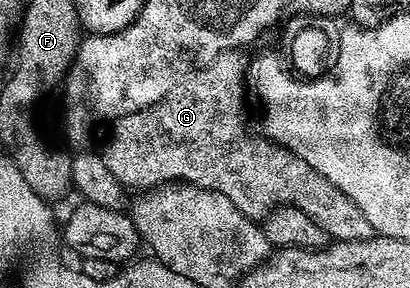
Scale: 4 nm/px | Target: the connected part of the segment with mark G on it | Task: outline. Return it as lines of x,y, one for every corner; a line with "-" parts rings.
240,50
218,54
206,67
198,68
180,79
170,91
149,108
138,110
134,114
126,114
121,120
111,125
112,133
102,147
102,155
106,166
110,166
110,174
118,178
125,188
151,190
161,184
183,182
199,188
209,188
215,192
226,194
242,214
253,218
263,218
273,208
291,206
301,208
318,226
328,231
333,241
369,240
373,236
370,222
354,206
354,202
342,190
318,174
314,166
302,162
282,144
274,144
267,136
256,132
248,125
248,116
244,113
244,92
246,96
246,73
248,60

